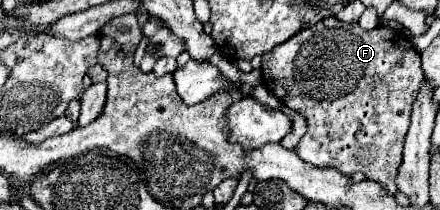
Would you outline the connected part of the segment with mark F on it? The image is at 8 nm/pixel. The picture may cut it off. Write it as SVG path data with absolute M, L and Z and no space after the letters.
M325 18L317 26L301 30L283 46L275 46L275 50L263 54L261 74L261 84L285 106L301 112L307 120L309 130L295 148L301 160L315 166L335 166L347 176L363 172L367 180L381 184L387 194L397 194L395 178L401 166L403 140L409 130L411 104L415 100L415 90L419 90L419 82L423 80L421 56L403 32L395 32L385 26L363 30L359 24Z

